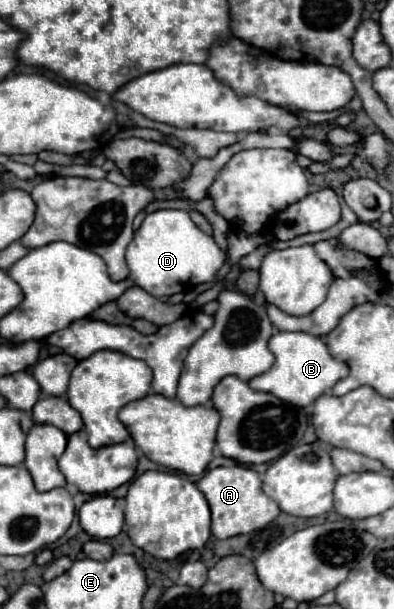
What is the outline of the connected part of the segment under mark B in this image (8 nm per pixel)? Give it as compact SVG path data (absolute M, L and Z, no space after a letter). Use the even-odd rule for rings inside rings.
M276 332L268 340L268 348L272 354L276 354L274 366L268 372L252 378L248 386L252 390L272 392L274 396L280 396L280 400L288 400L288 404L306 408L314 404L314 400L330 390L338 380L348 376L348 366L332 358L324 340L318 336L310 336L306 332Z

